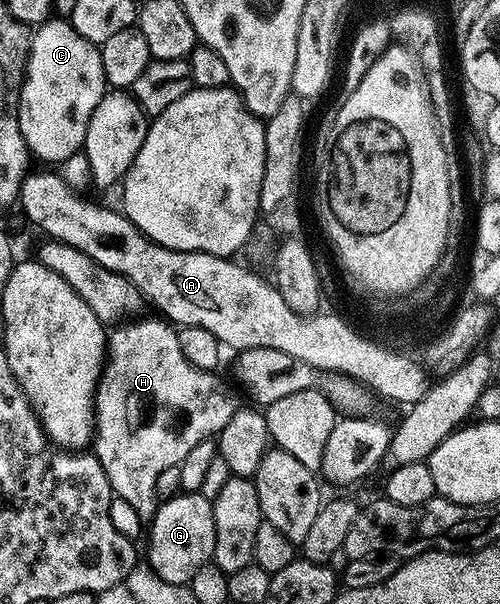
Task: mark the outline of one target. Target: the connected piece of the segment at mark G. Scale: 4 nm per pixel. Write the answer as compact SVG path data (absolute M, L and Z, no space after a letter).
M187 492L184 494L178 494L170 496L164 502L158 503L157 513L153 515L151 523L147 528L147 540L149 536L149 561L147 561L148 567L153 573L157 575L163 582L171 582L172 584L188 585L189 580L195 574L195 570L199 570L199 566L210 563L213 558L213 551L215 550L215 518L213 517L213 501L201 495L198 492Z

